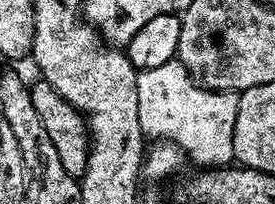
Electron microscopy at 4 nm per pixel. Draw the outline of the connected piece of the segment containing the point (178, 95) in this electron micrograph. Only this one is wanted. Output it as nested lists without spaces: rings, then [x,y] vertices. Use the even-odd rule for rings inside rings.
[[[177,58],[159,67],[141,70],[136,77],[138,83],[139,126],[147,138],[172,141],[184,151],[185,156],[200,167],[219,168],[229,166],[234,159],[233,135],[237,119],[240,93],[237,90],[212,90],[197,84]]]

